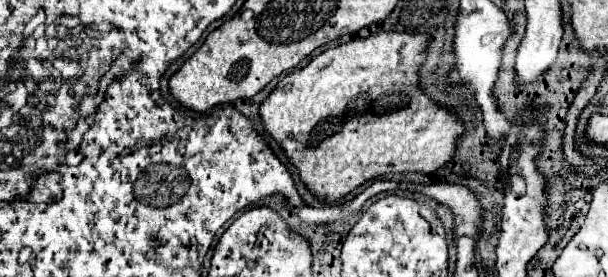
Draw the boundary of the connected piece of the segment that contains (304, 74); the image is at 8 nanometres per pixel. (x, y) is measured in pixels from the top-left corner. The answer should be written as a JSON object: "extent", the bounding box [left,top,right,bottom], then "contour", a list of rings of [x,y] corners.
{"extent":[259,32,463,202],"contour":[[[379,32],[365,40],[339,44],[317,54],[305,68],[283,76],[261,104],[259,118],[265,132],[281,146],[317,200],[337,202],[357,186],[389,172],[433,174],[451,160],[463,126],[455,114],[431,102],[419,88],[417,70],[425,60],[427,40],[421,34]]]}

